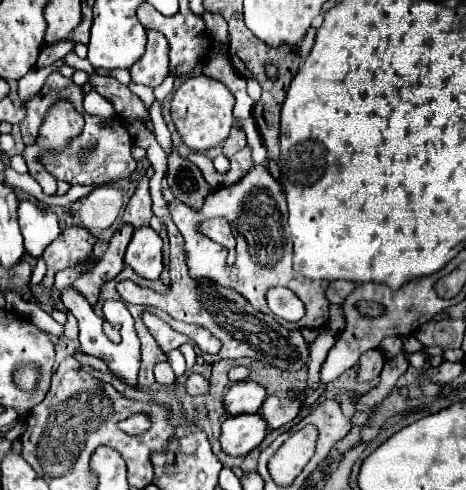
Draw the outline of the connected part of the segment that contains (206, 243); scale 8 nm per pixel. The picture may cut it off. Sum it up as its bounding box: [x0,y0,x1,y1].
[169,166,329,330]

